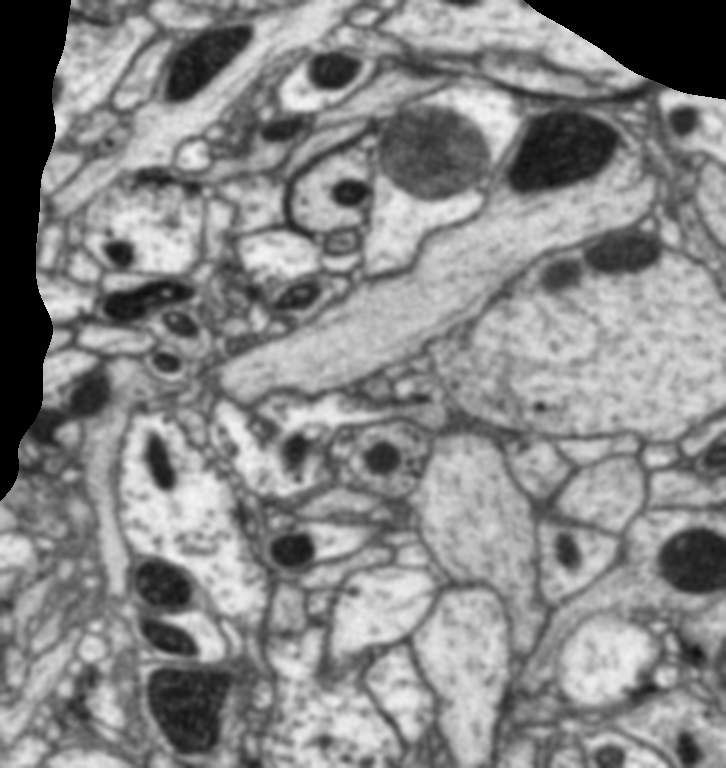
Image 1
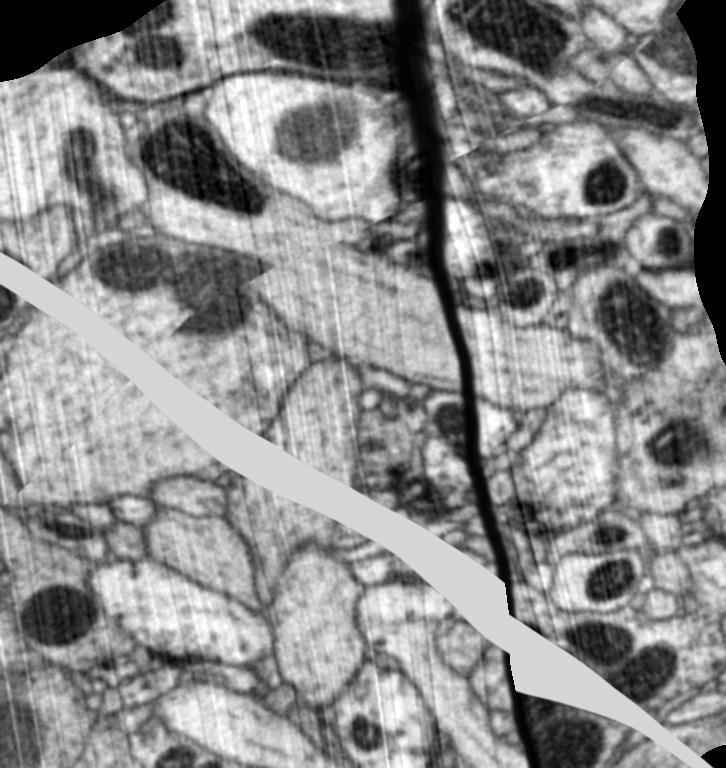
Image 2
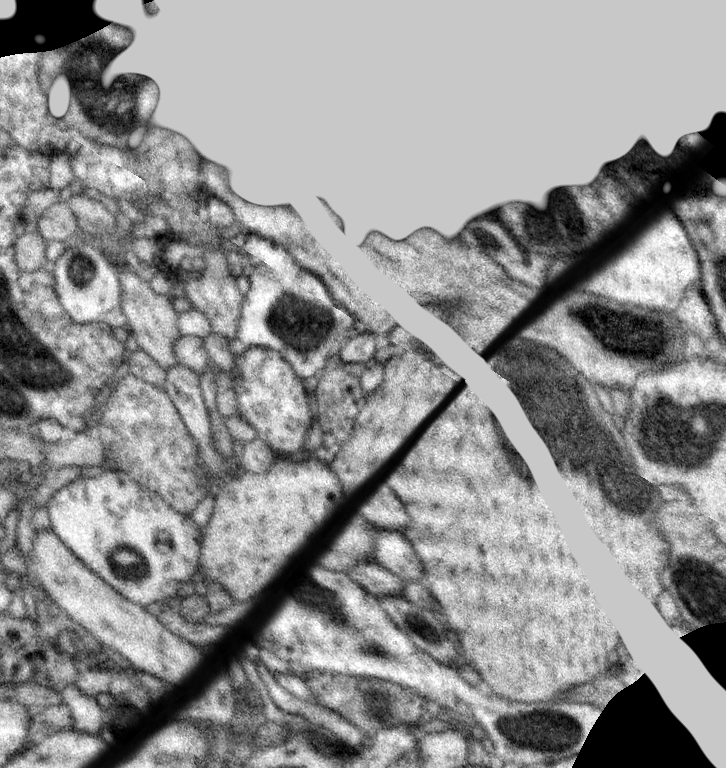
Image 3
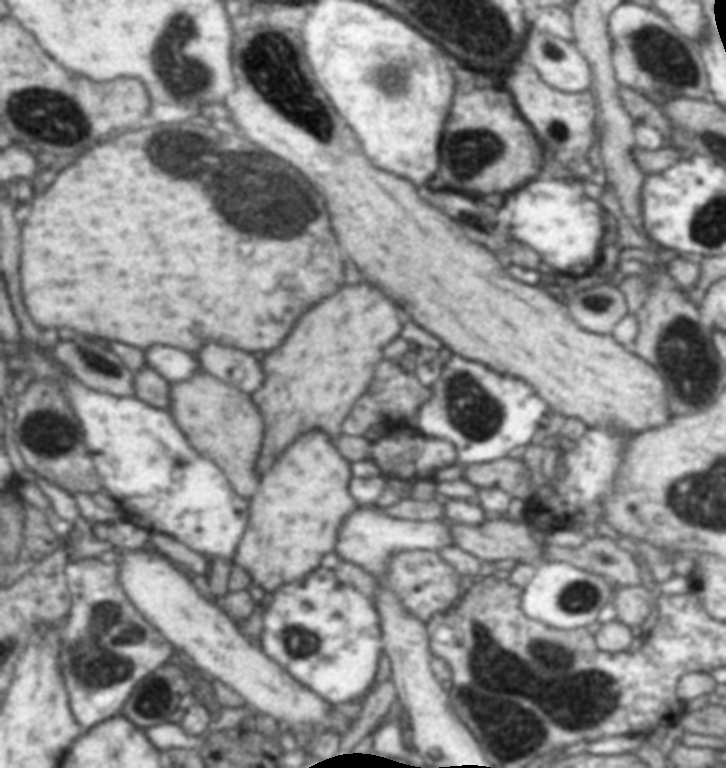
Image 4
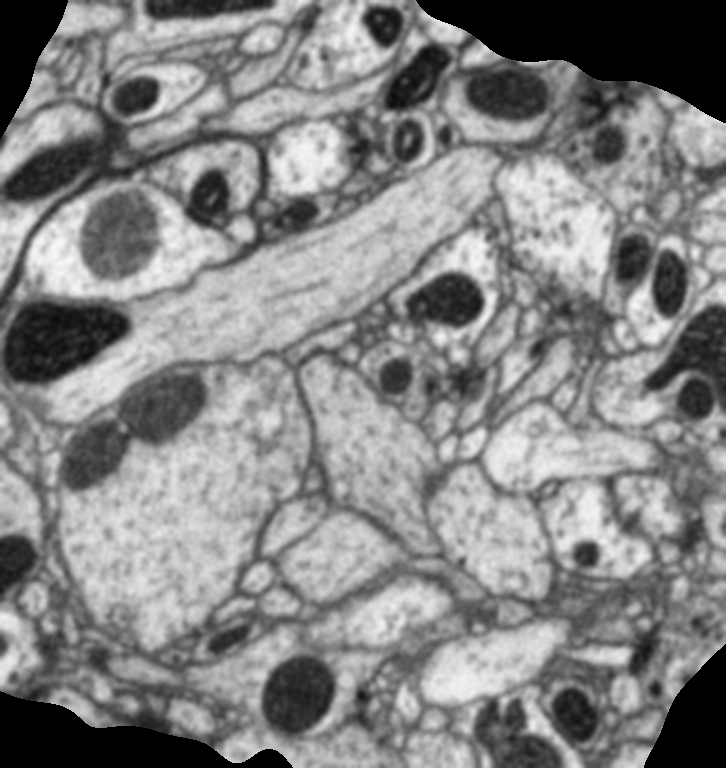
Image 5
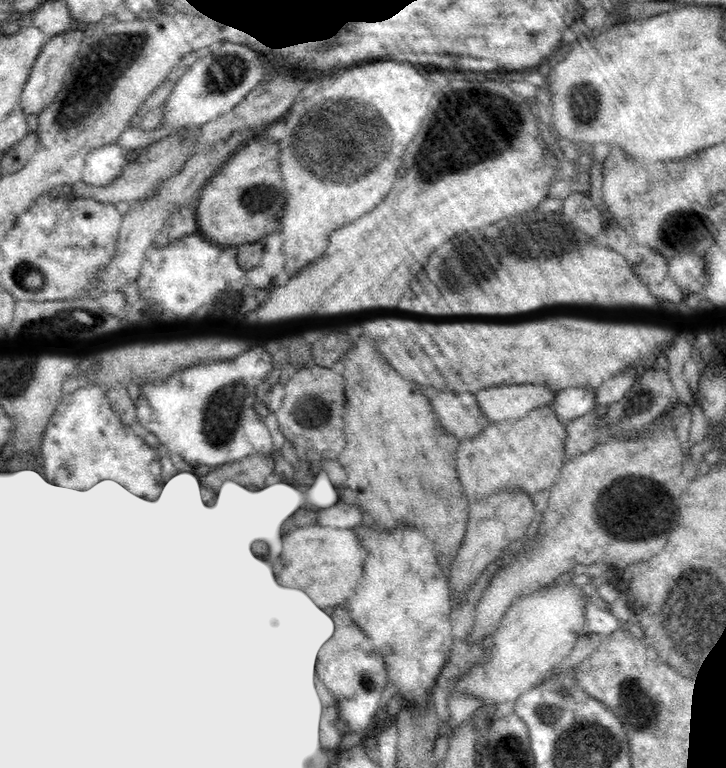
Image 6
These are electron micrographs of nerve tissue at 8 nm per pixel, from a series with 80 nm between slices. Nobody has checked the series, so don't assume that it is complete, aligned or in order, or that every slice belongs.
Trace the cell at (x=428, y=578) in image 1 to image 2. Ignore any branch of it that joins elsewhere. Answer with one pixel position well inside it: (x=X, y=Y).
(x=400, y=619)

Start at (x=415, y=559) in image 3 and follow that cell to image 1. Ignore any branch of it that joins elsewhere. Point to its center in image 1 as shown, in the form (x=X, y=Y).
(x=655, y=457)

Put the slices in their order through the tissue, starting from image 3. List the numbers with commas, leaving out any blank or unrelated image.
3, 4, 2, 5, 6, 1

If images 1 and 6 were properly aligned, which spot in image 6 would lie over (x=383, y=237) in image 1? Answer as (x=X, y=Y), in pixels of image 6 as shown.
(x=298, y=237)

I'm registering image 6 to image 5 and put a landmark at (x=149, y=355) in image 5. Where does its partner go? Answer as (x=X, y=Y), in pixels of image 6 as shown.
(x=428, y=227)

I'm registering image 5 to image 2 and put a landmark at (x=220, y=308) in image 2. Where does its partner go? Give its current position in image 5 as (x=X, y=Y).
(x=189, y=395)

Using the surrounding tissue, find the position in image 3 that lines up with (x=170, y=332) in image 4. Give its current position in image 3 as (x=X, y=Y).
(x=443, y=561)

